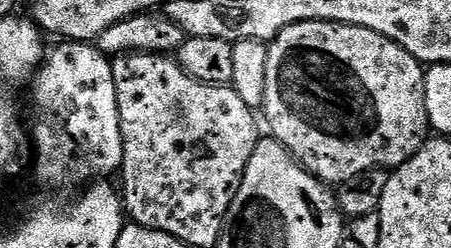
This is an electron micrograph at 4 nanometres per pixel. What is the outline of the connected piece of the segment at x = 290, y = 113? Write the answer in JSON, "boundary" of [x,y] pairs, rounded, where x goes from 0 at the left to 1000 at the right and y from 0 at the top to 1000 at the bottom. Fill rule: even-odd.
{"boundary":[[[676,85],[656,93],[647,109],[630,109],[630,125],[621,125],[621,141],[596,169],[594,254],[585,286],[585,399],[576,440],[579,452],[590,452],[590,488],[599,500],[596,548],[625,585],[634,613],[690,710],[703,714],[725,750],[747,754],[772,722],[827,681],[858,690],[885,681],[896,653],[914,641],[914,625],[922,625],[922,609],[949,552],[945,452],[940,448],[942,315],[945,278],[933,246],[922,242],[905,206],[896,206],[896,190],[887,190],[869,157],[834,125],[816,125],[816,109],[789,109],[743,85]]]}

